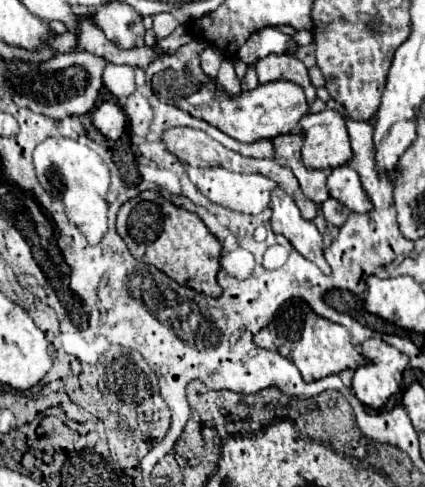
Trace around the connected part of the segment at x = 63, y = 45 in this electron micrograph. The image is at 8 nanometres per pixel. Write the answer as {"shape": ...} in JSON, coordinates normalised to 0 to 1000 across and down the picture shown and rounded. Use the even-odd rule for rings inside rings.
{"shape":[[[151,66],[146,74],[118,78],[113,90],[118,90],[127,103],[136,103],[136,107],[160,107],[160,103],[169,103],[169,99],[179,94],[179,74],[169,74],[165,66]]]}

